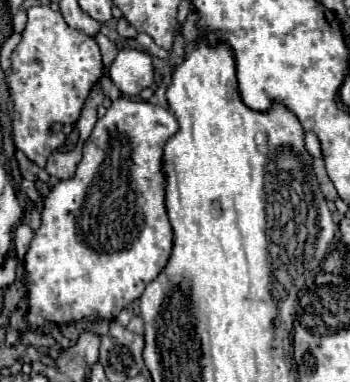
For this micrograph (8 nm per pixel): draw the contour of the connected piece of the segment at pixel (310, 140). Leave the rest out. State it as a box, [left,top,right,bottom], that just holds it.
[305,132,321,158]

